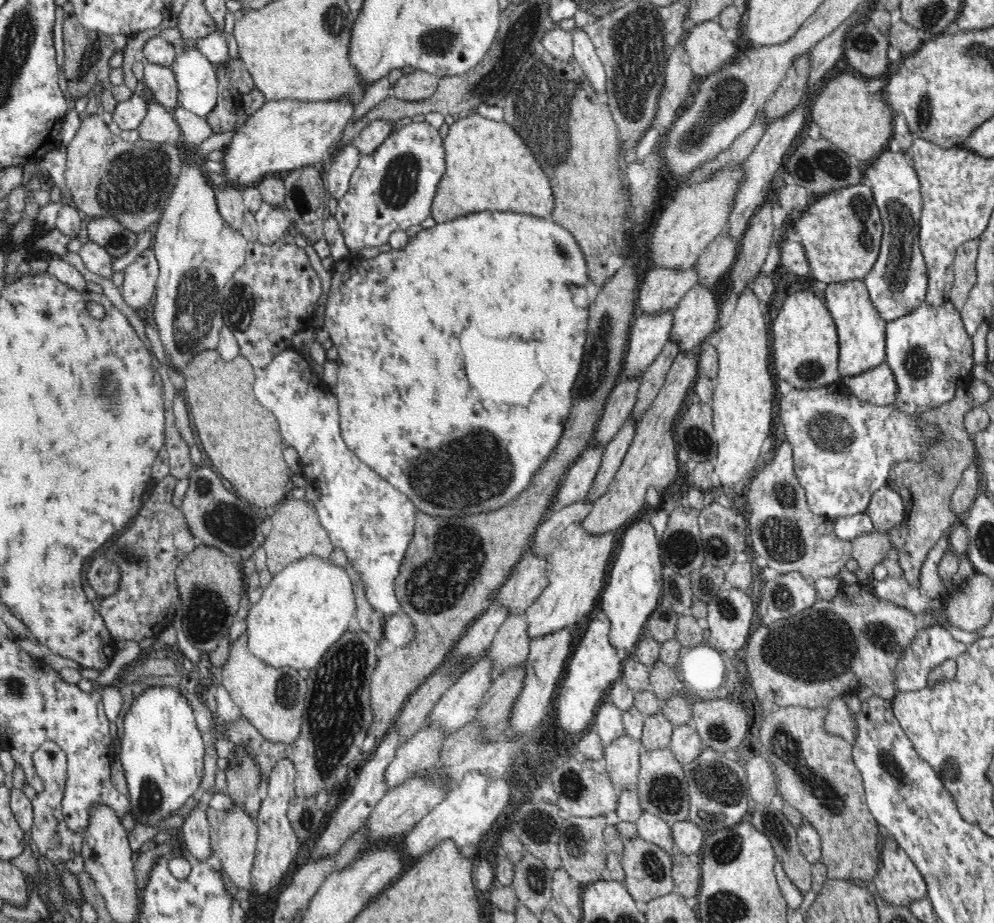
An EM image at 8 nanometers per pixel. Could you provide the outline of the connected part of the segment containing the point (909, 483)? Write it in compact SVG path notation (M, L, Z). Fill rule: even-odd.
M959 387L954 399L939 408L918 414L920 427L936 423L940 429L940 438L934 442L926 442L924 447L930 447L928 459L925 464L918 465L914 461L903 461L893 465L887 477L886 486L894 489L904 501L903 523L909 528L904 546L897 552L897 561L902 568L903 579L912 586L920 586L920 570L928 556L930 549L942 536L961 521L961 517L950 511L950 496L962 480L966 468L976 461L973 436L964 427L964 416L975 406L969 390Z

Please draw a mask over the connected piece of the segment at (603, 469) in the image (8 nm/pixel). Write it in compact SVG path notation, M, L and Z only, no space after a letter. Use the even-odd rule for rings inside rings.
M628 419L614 435L614 438L604 446L601 466L594 483L592 483L590 492L584 498L586 501L594 502L608 490L608 486L614 481L616 474L625 460L628 448L630 448L630 444L634 440L636 426L636 421Z

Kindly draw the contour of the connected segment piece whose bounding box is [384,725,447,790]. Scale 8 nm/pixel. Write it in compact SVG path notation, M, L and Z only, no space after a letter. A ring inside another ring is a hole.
M430 725L414 733L396 750L394 760L384 770L386 790L404 784L406 779L418 770L436 764L440 756L440 748L446 744L446 740L447 738L436 725Z

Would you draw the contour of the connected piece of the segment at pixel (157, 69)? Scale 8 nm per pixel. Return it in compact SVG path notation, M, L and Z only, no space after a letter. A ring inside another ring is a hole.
M145 63L144 85L148 86L157 101L170 110L179 105L179 90L174 70L171 67Z

